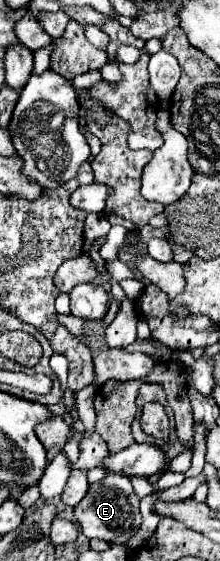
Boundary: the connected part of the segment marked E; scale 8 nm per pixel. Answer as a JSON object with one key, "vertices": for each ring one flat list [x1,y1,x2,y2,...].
{"vertices":[[106,474,100,482,90,484,86,496,74,506,74,518,86,538,100,538,112,544,124,544,140,526,140,498,132,490,132,482,122,474]]}

